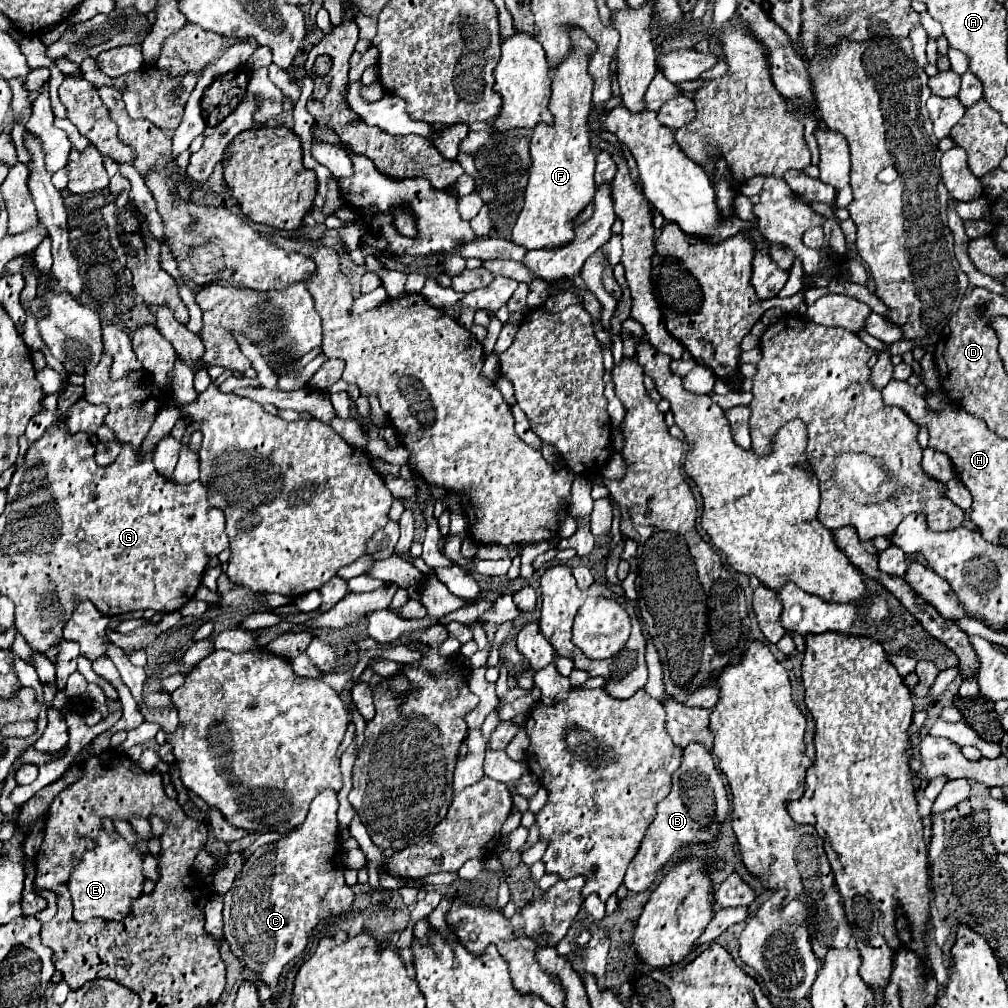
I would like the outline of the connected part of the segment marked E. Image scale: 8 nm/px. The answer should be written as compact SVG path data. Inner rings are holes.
M105 828L93 838L93 848L83 854L81 862L73 868L67 882L73 900L73 920L87 922L89 918L103 918L109 922L119 922L129 916L133 900L143 894L143 858L149 854L149 838L137 836L137 842L127 842L117 832L109 834Z

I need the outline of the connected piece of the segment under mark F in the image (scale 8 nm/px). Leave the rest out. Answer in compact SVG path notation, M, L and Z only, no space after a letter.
M573 30L573 50L561 62L559 70L553 70L553 94L549 110L555 116L555 124L539 124L533 130L529 142L531 168L529 184L525 188L525 206L513 228L513 242L525 246L525 250L553 250L569 244L575 238L575 218L593 200L595 158L601 150L595 150L589 142L589 112L593 78L587 74L589 56L595 50L595 42L583 32Z

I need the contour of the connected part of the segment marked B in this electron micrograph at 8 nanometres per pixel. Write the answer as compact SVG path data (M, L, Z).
M689 744L683 752L681 766L673 774L673 786L669 796L659 802L657 806L657 818L649 826L643 846L633 858L633 862L627 868L623 884L631 892L645 892L655 882L657 872L673 860L673 856L691 846L691 844L711 844L717 840L717 834L721 830L719 824L723 824L731 814L731 804L727 798L727 790L723 786L723 780L715 768L713 756L705 750L701 744Z

